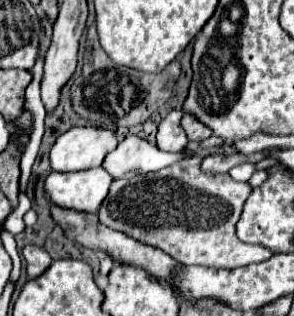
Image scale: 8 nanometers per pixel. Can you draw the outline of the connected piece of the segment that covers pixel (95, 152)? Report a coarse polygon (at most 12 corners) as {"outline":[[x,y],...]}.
{"outline":[[72,127],[52,151],[54,171],[92,169],[116,149],[116,133]]}

